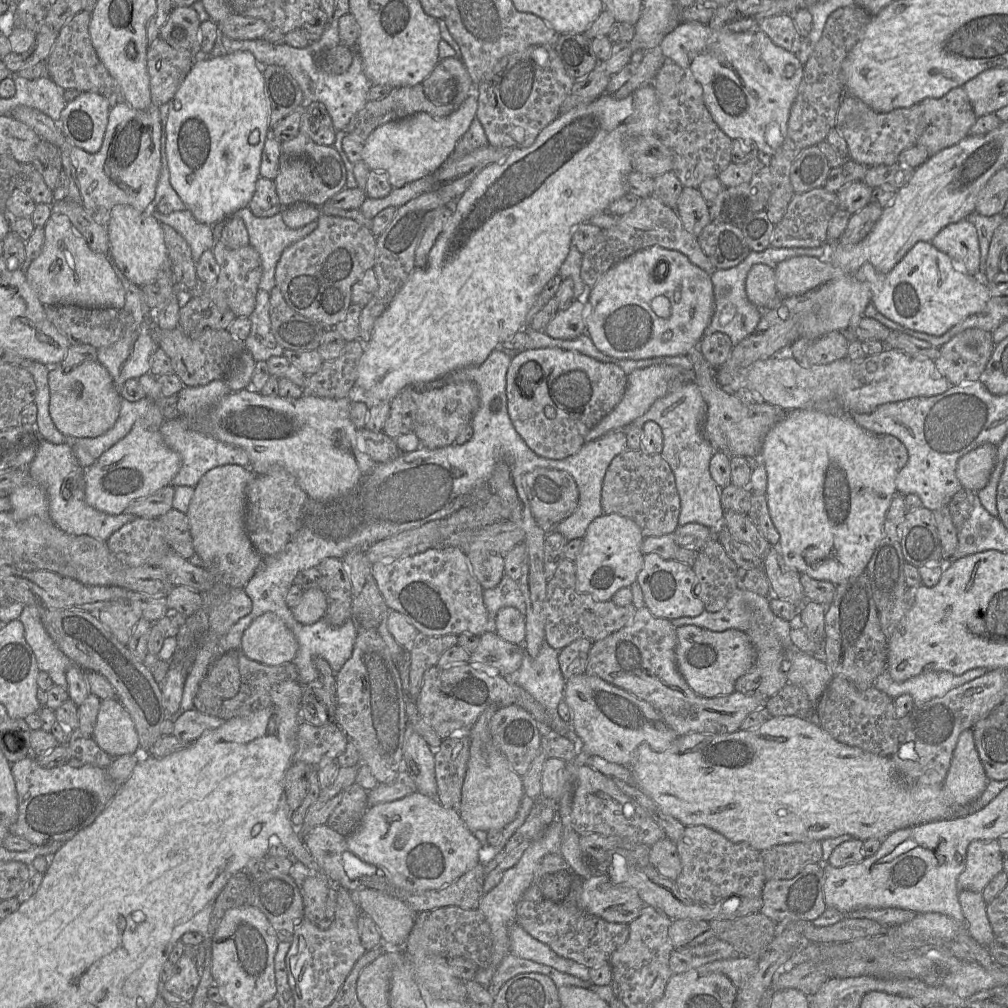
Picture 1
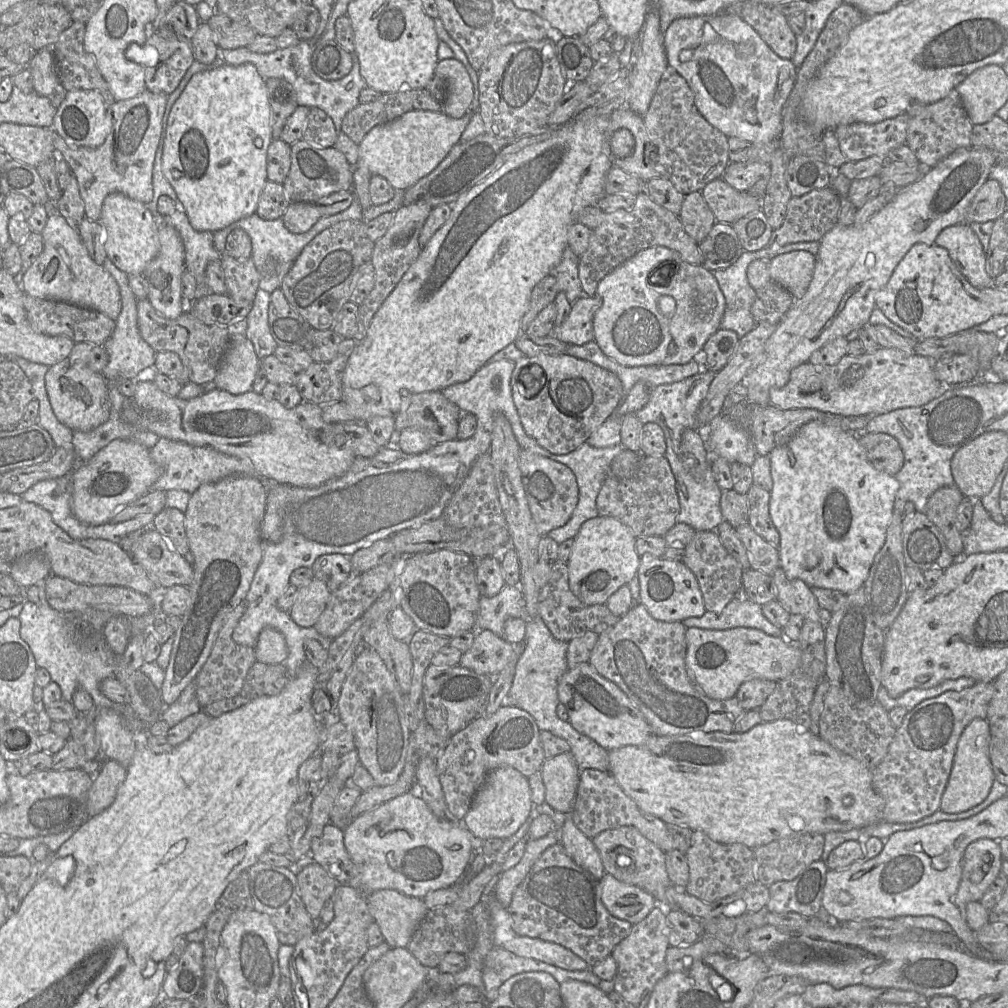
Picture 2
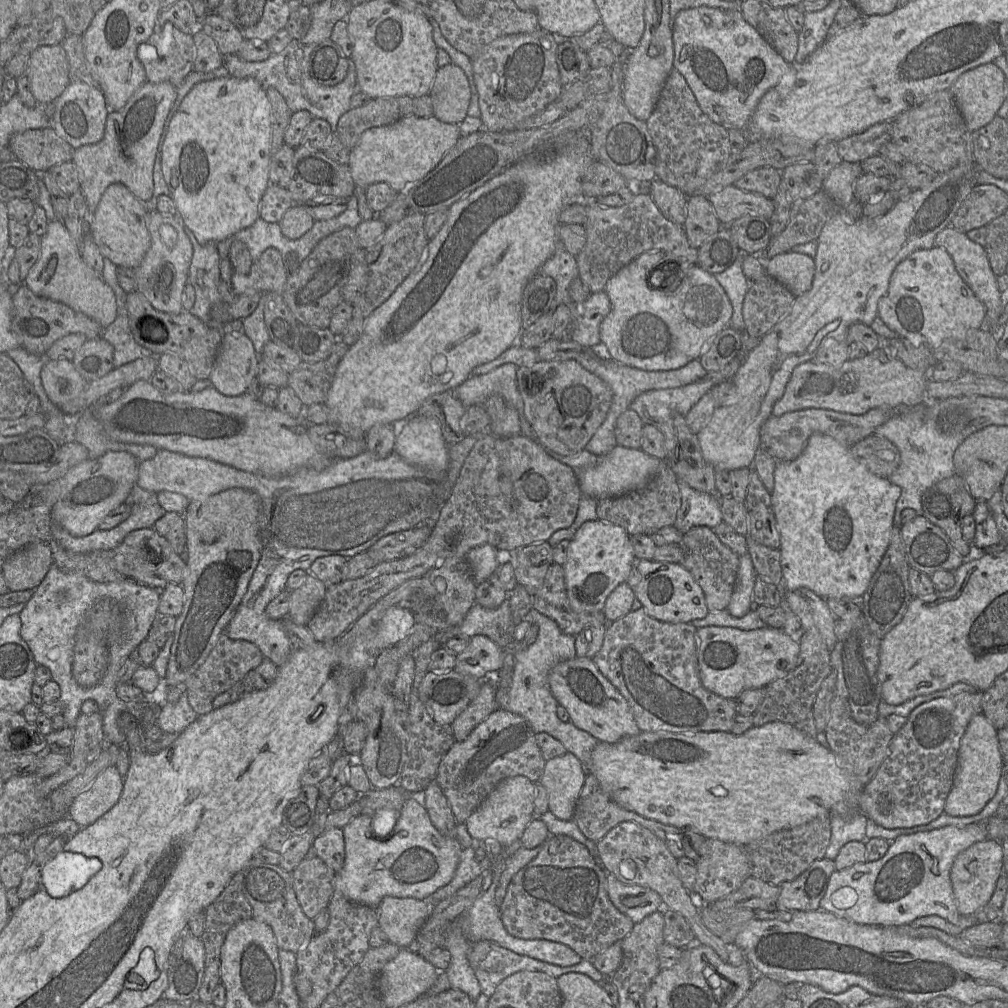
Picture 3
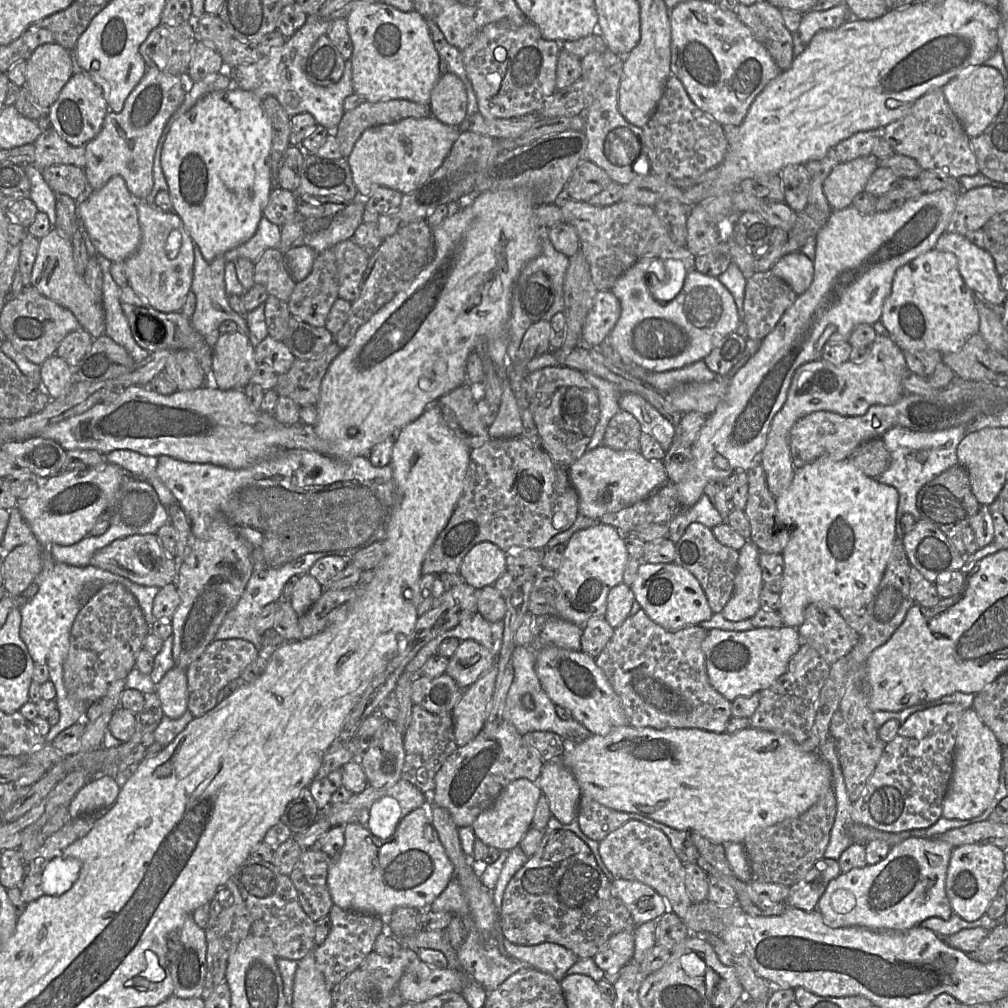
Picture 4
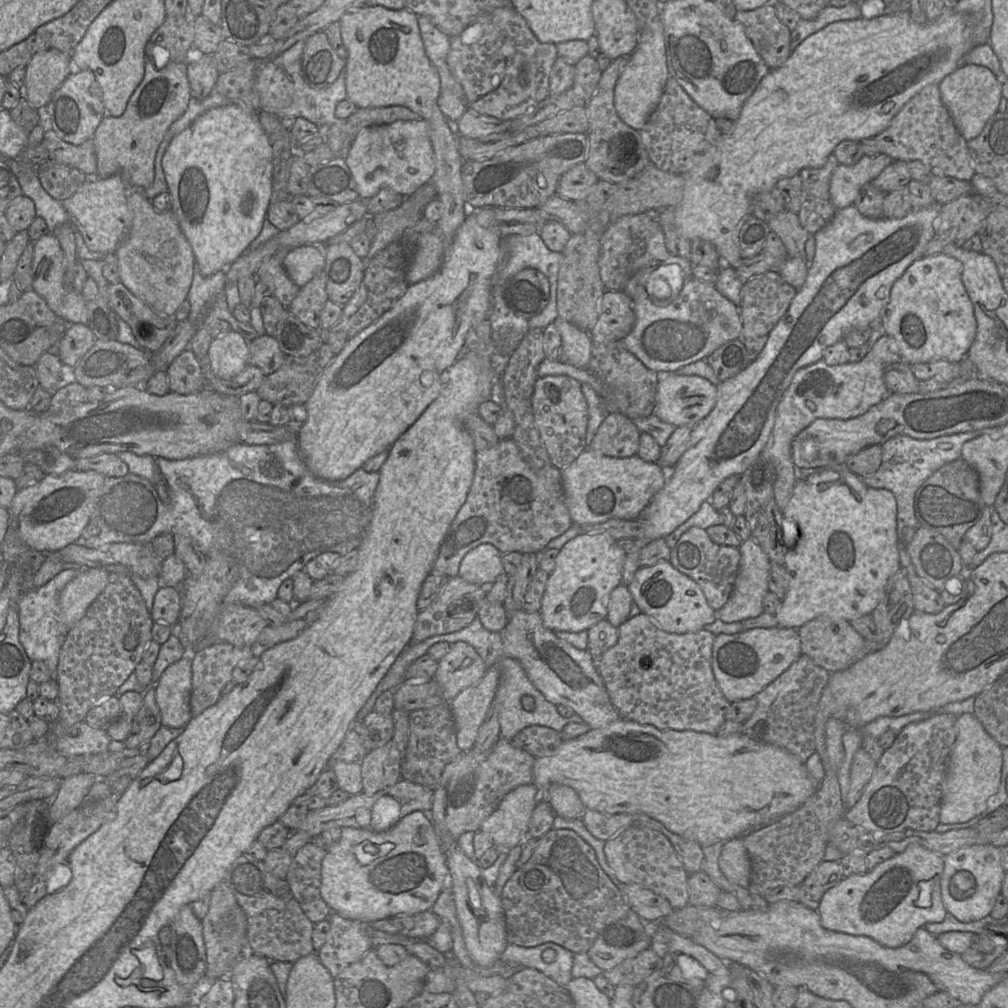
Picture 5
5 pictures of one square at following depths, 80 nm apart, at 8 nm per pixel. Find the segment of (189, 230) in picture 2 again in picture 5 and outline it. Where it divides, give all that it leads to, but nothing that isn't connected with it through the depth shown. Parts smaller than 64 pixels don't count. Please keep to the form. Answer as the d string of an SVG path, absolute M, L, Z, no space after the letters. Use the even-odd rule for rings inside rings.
M195 260L193 281L187 295L187 299L191 305L187 320L197 324L197 331L191 340L190 348L200 361L208 355L210 345L214 339L211 334L211 329L213 324L218 320L227 321L231 325L232 330L240 333L249 343L260 336L250 323L240 322L230 312L225 296L225 286L225 271L220 270L211 276L204 276L201 274Z

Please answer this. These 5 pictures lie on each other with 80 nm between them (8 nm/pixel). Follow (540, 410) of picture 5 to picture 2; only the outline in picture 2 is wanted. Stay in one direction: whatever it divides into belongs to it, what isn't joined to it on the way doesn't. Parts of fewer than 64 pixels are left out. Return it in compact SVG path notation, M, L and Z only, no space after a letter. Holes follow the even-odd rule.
M569 354L523 356L511 376L512 398L525 433L552 454L566 455L578 449L615 412L624 398L620 379L611 371Z

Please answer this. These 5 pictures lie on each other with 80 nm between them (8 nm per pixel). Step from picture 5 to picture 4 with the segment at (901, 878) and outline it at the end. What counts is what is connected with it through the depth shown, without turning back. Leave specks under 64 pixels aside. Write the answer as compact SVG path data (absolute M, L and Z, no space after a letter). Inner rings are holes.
M907 838L892 846L881 862L854 868L832 879L817 910L831 928L859 926L873 930L907 930L932 917L947 921L953 914L945 889L953 850L951 844L939 838Z

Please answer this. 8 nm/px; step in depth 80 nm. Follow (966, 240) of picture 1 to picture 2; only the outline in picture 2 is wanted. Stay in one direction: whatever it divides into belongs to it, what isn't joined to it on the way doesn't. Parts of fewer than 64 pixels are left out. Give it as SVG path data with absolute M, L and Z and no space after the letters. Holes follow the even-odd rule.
M965 222L943 229L935 240L945 248L958 270L976 288L994 287L994 279L986 270L986 253L983 246Z

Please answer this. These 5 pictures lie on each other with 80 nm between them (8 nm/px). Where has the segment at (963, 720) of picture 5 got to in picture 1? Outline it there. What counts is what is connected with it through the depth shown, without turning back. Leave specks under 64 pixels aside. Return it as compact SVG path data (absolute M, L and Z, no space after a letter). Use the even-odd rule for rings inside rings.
M966 729L959 736L944 782L948 800L959 806L970 806L984 793L989 781L975 746L973 731Z

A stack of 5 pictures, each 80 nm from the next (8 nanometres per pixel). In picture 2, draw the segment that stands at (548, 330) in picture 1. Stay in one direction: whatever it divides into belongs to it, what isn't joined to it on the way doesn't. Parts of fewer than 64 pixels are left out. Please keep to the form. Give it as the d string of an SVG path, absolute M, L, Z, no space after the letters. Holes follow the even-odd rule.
M582 295L572 304L566 319L560 325L555 325L549 336L568 345L583 345L594 341L593 319L601 305L599 296Z

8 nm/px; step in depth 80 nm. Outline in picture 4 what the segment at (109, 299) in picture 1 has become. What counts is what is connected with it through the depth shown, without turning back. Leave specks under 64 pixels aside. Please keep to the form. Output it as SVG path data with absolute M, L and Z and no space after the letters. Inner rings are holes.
M54 227L39 239L30 285L46 298L71 311L81 328L86 330L93 339L104 335L105 314L102 302L87 285L83 275L75 269L71 240L62 237Z

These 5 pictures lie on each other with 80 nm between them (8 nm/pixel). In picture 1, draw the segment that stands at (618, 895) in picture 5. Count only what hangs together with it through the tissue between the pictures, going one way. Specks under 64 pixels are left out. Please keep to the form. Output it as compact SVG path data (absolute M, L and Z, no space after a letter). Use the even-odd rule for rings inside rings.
M561 853L546 855L516 905L516 923L560 957L590 969L609 963L612 953L627 941L629 927L605 921L583 908L580 900L583 881Z

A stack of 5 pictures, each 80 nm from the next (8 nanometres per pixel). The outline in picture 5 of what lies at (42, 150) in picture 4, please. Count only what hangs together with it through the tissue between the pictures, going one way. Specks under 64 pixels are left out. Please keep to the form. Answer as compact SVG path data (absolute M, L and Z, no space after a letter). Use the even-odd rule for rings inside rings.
M53 129L44 133L44 143L49 151L49 159L75 167L89 178L97 176L97 157L93 139L81 145L73 145L62 140Z

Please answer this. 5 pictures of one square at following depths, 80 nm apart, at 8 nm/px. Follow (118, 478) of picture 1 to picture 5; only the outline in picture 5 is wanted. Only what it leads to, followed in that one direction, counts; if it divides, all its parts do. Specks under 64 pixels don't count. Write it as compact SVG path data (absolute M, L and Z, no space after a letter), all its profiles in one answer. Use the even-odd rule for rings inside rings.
M69 470L62 474L46 475L38 483L17 491L9 508L9 525L33 550L43 553L59 551L81 538L105 479L94 470Z

